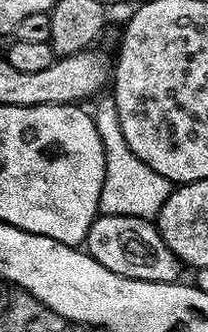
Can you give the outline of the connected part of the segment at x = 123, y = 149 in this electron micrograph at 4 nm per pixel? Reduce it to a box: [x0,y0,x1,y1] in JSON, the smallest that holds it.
[92,97,171,219]

